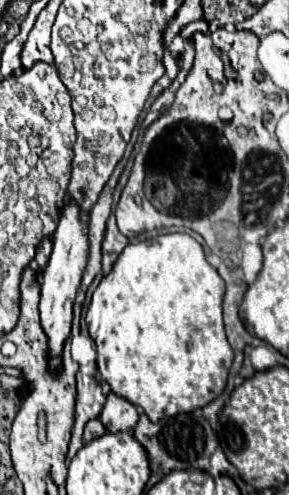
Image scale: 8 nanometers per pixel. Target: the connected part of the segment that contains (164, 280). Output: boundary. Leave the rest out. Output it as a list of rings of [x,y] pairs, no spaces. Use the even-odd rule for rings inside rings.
[[[173,232],[127,244],[115,260],[111,272],[103,276],[91,296],[87,310],[89,334],[97,346],[97,376],[107,382],[117,396],[143,408],[149,420],[177,416],[203,408],[215,400],[227,382],[233,350],[223,328],[221,302],[225,282],[205,260],[201,244],[189,234]]]

